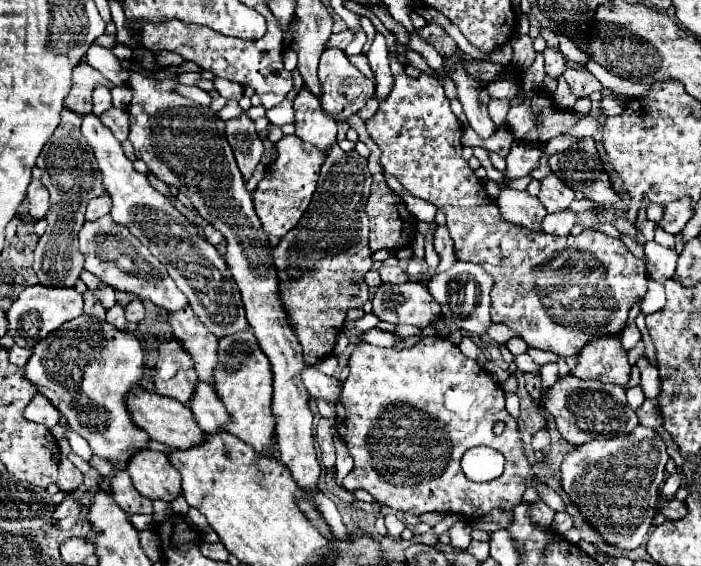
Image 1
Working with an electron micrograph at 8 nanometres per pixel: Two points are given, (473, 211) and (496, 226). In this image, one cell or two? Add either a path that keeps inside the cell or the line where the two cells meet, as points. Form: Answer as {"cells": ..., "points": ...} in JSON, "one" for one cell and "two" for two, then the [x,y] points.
{"cells":"one","points":[[485,215]]}

